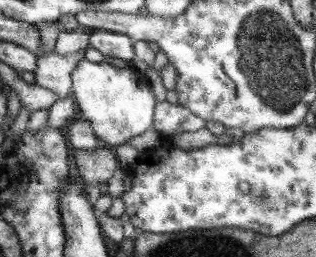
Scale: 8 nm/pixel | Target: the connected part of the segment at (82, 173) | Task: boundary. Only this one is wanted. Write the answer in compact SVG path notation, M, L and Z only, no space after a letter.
M102 145L95 150L73 150L73 164L79 177L85 184L100 188L108 184L117 169L117 159L109 151L109 147Z

